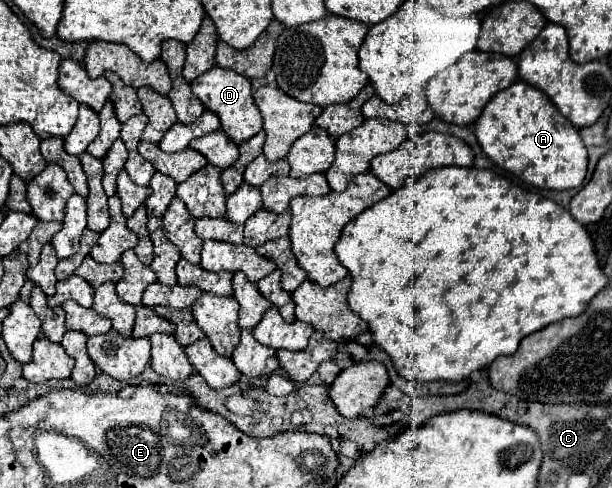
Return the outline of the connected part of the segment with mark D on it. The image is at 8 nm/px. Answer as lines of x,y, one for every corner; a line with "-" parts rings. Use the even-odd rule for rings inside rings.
212,67
210,71
206,71
204,75
200,75
198,79
194,79
192,83
192,93
202,101
202,105
216,113
220,123
222,123
222,131
236,143
244,143
246,139
250,139
252,135
256,135
262,129
262,115
258,111
258,107
254,105
252,99
252,87
250,81
230,69
222,69
222,67

